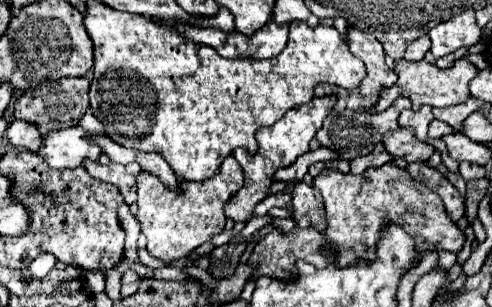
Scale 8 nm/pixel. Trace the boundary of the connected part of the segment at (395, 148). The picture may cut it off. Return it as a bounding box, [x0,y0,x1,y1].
[384,130,434,162]

